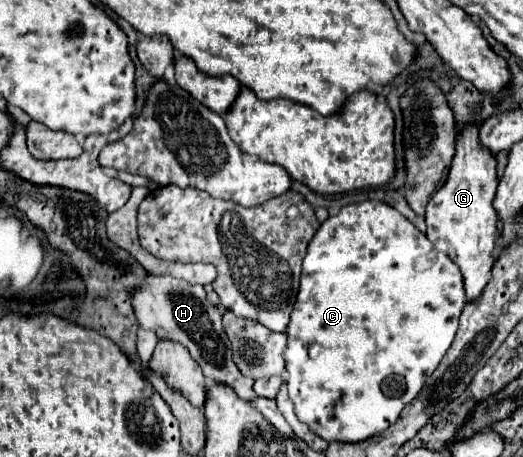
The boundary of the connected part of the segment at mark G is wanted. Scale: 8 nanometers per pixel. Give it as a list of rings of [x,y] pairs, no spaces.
[[[468,125],[458,135],[456,155],[446,185],[432,195],[426,207],[426,237],[432,241],[436,251],[446,253],[462,271],[468,303],[480,299],[492,277],[494,245],[498,239],[498,221],[496,211],[492,209],[496,187],[496,159],[488,155],[484,147],[480,147],[478,127]]]

